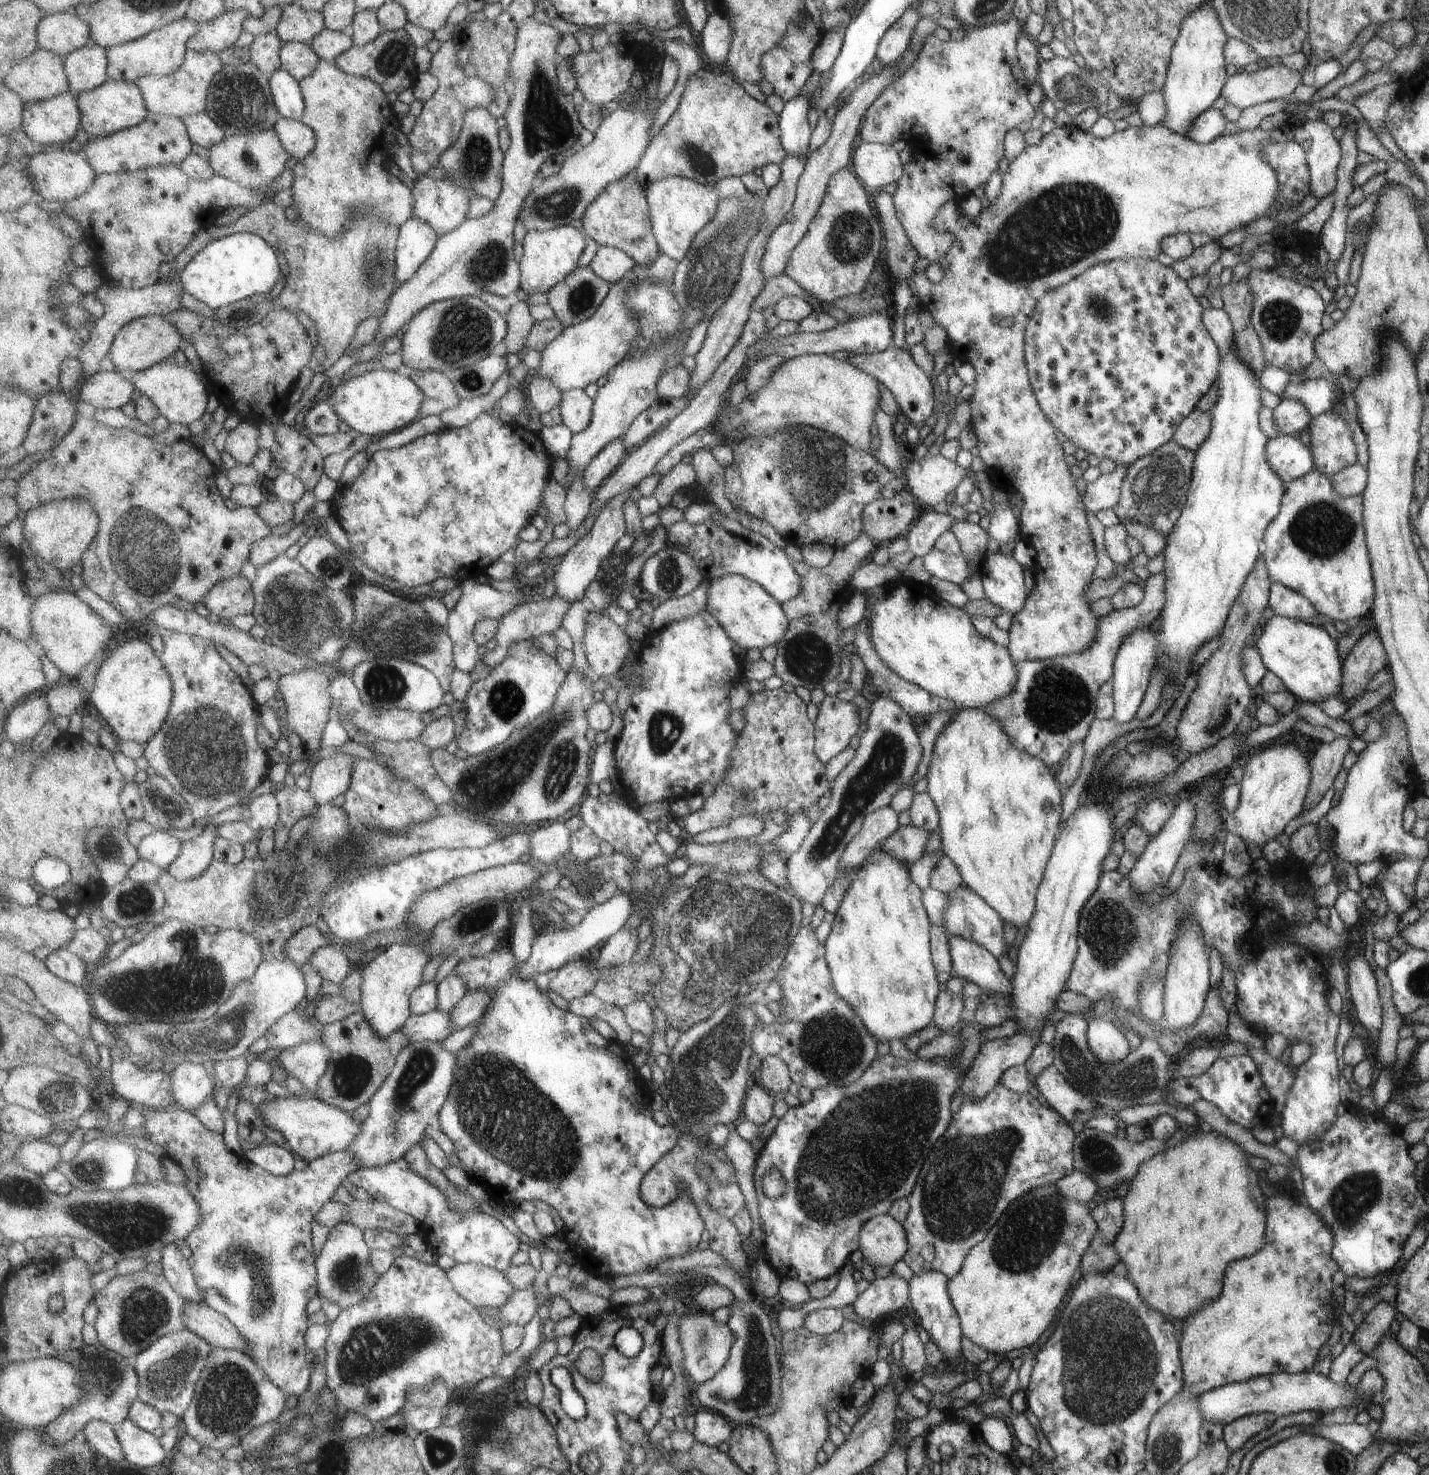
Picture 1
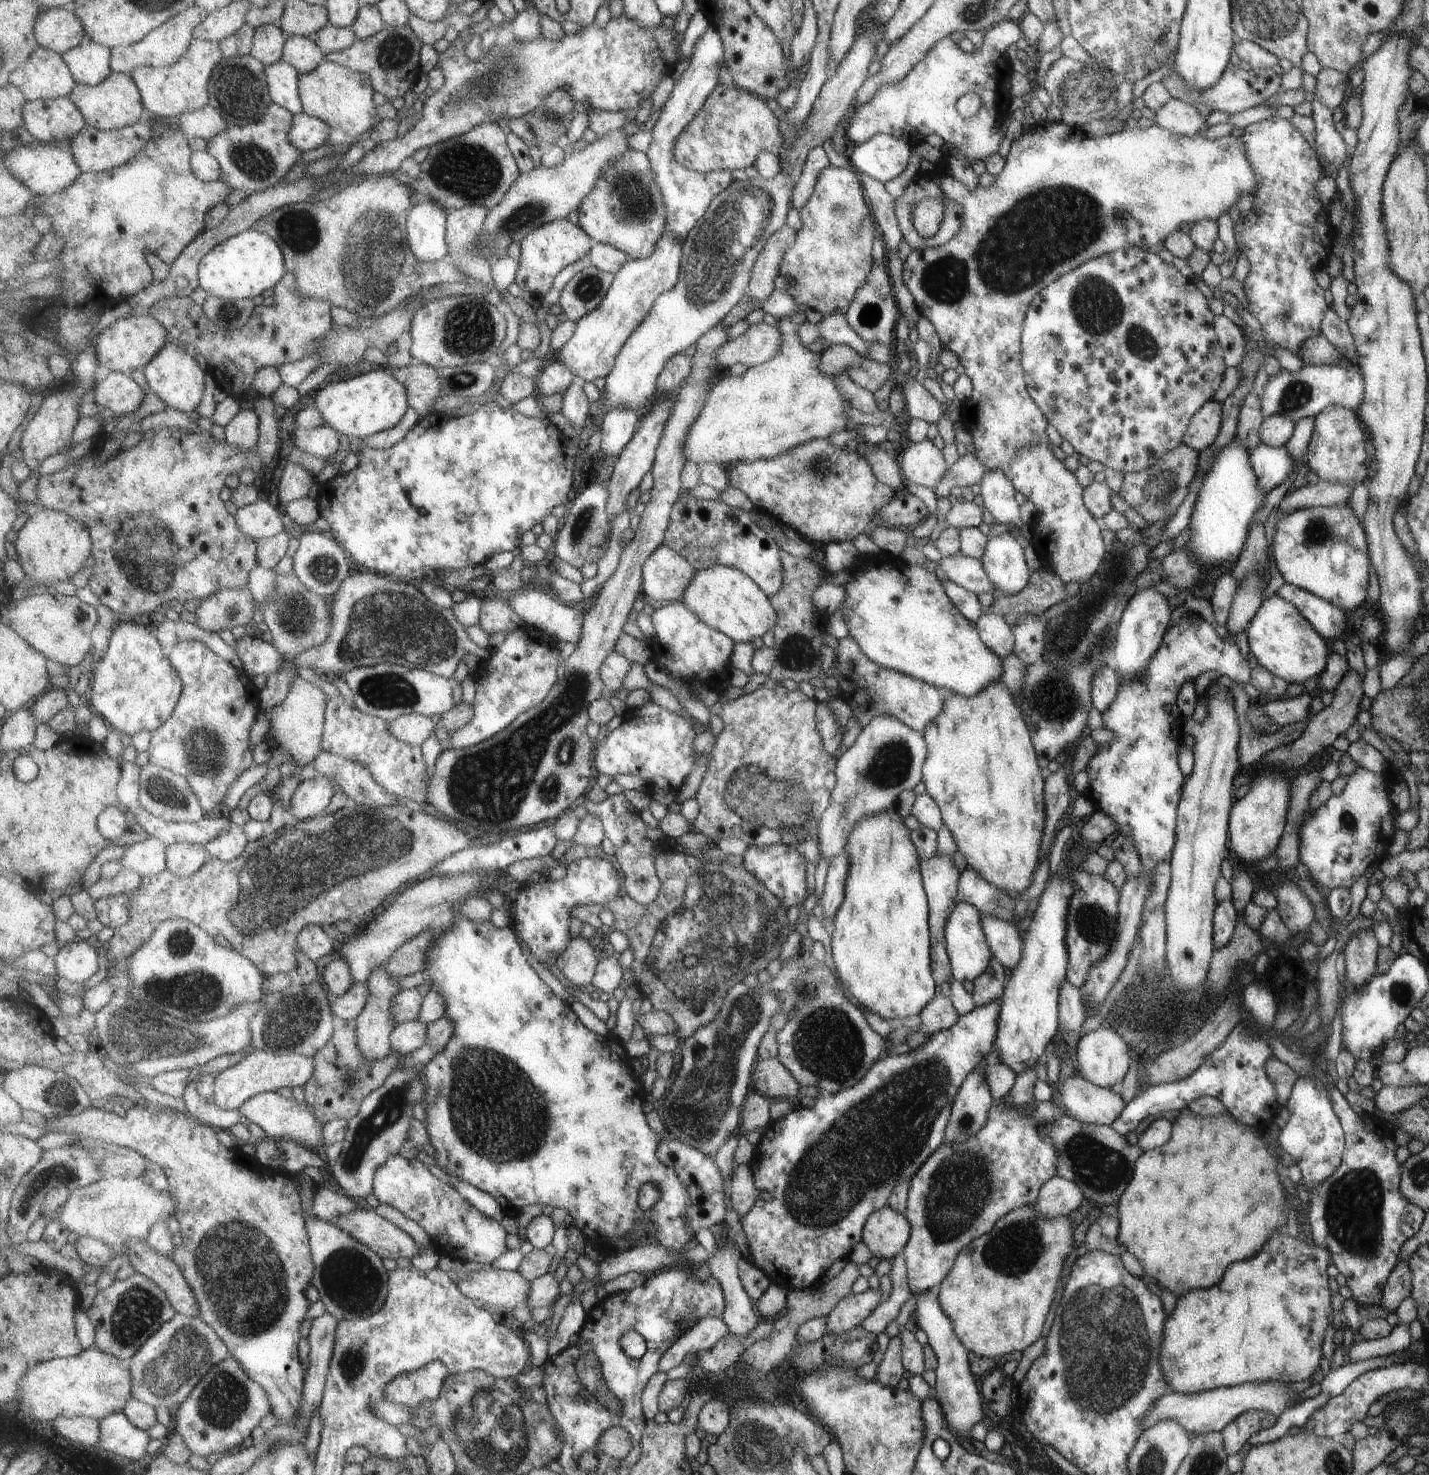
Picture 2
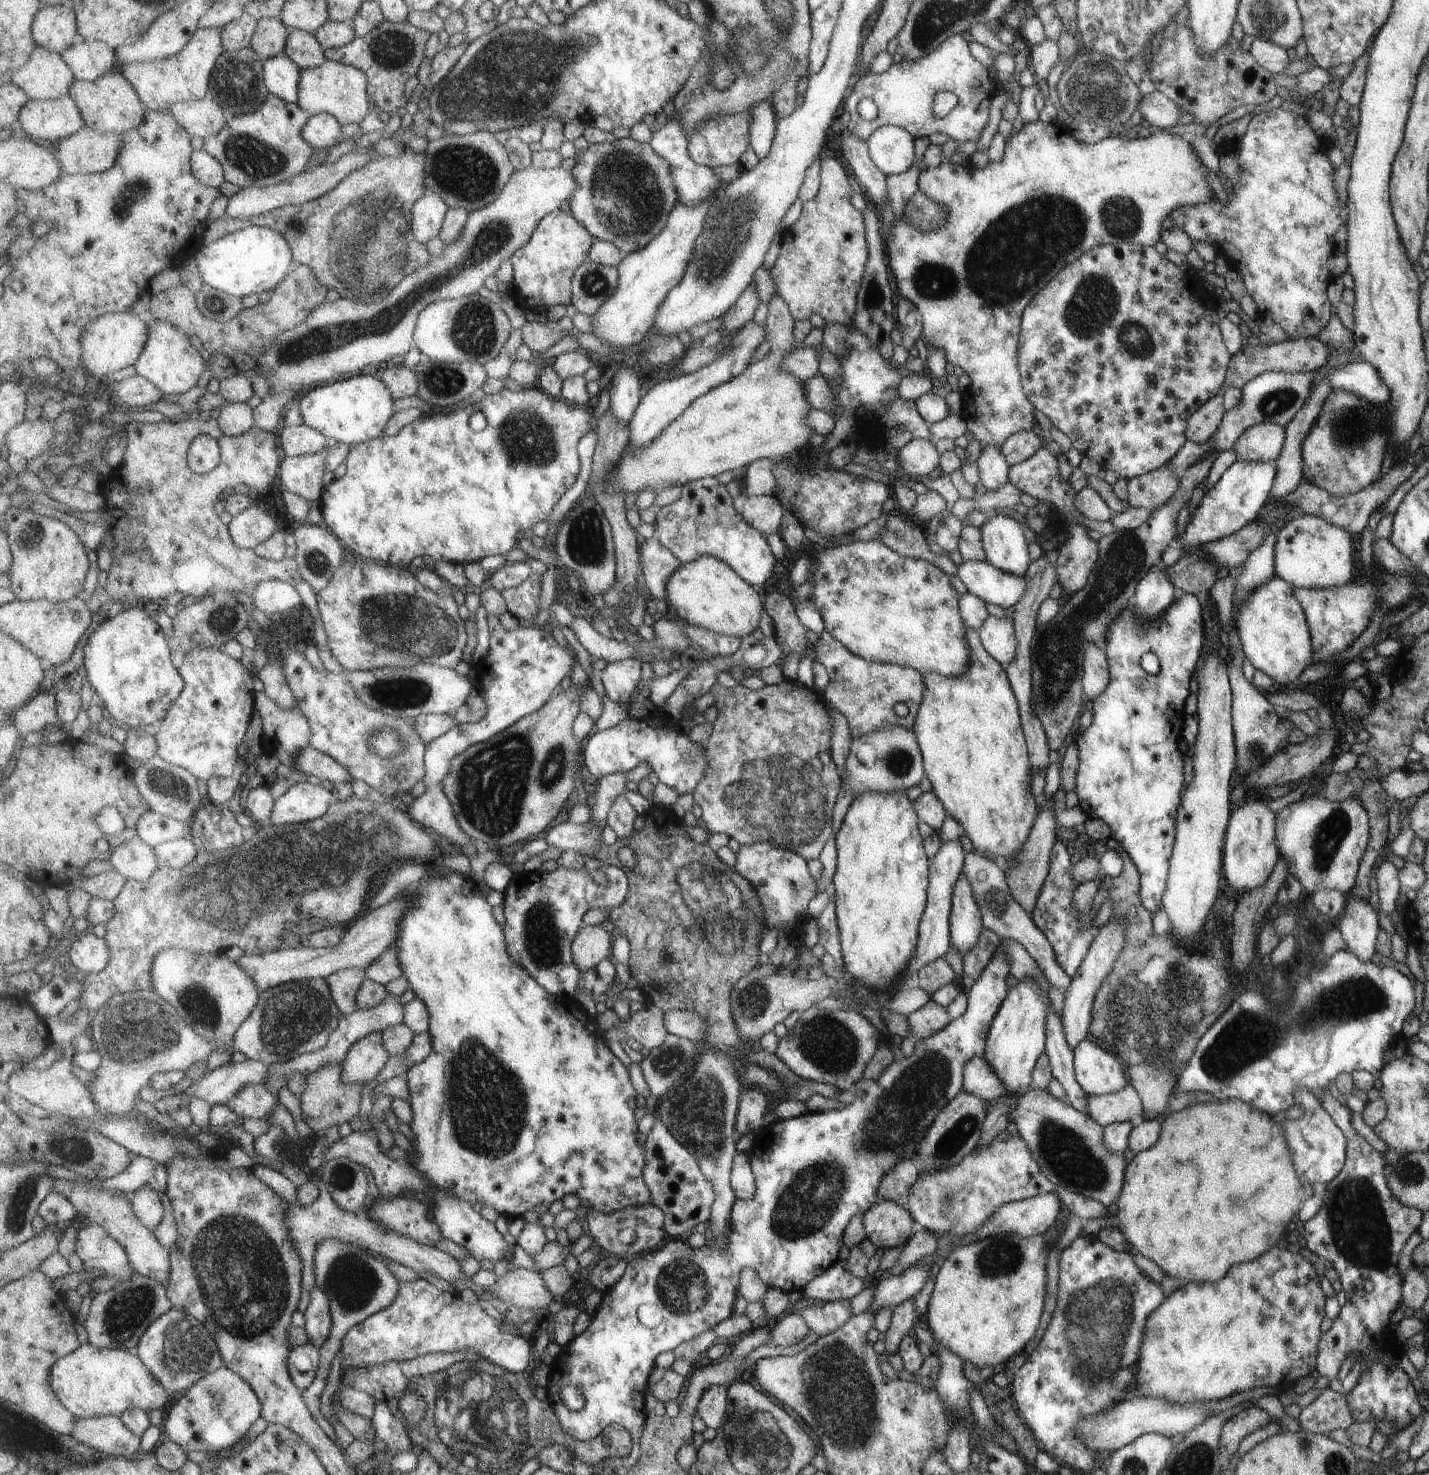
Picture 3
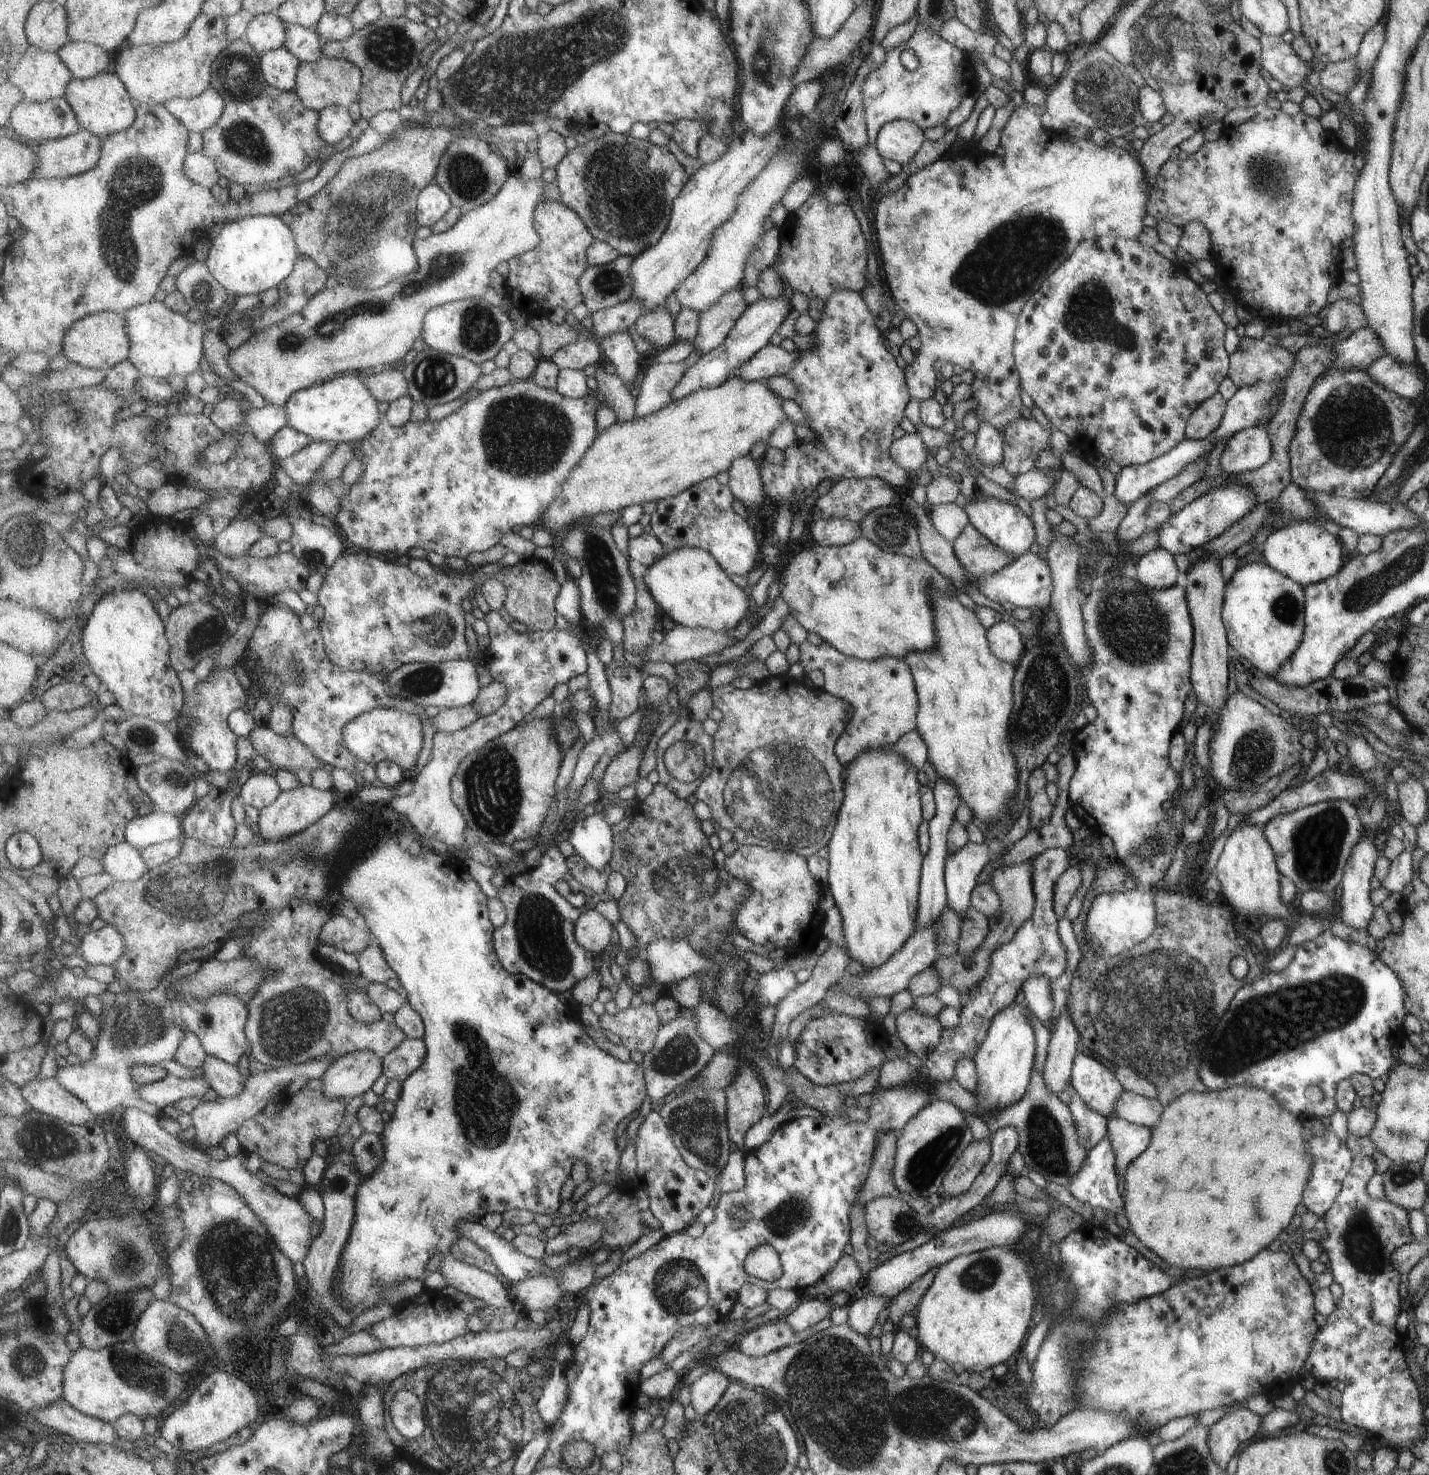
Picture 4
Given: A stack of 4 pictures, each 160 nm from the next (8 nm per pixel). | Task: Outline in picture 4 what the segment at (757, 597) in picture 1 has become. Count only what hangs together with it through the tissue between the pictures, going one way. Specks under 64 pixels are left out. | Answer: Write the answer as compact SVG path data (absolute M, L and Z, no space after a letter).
M681 547L667 553L647 569L643 578L647 586L650 586L651 594L662 610L677 624L694 629L733 630L748 609L747 595L743 594L742 589L731 582L729 573L723 568L718 558L715 558L715 555L708 550L697 547Z

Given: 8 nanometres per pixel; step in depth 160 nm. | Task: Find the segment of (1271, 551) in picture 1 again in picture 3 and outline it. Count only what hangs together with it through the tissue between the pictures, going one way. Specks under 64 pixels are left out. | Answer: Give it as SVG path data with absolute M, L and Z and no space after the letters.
M1297 515L1277 531L1273 547L1274 574L1293 587L1322 589L1346 585L1353 576L1351 548L1351 533L1315 515Z

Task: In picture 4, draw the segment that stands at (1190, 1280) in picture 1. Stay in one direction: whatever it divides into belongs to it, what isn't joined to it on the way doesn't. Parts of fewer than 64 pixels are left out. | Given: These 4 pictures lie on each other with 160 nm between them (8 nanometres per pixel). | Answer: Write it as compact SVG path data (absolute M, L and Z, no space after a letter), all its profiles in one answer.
M1233 1086L1231 1090L1218 1090L1218 1091L1205 1091L1203 1094L1198 1092L1189 1092L1183 1093L1177 1100L1171 1101L1167 1103L1167 1106L1162 1110L1161 1120L1157 1125L1150 1128L1151 1140L1149 1140L1149 1146L1147 1146L1147 1150L1143 1150L1143 1154L1139 1154L1136 1156L1124 1170L1123 1174L1123 1192L1122 1192L1122 1201L1124 1206L1124 1215L1126 1216L1129 1224L1128 1230L1135 1234L1136 1238L1141 1240L1141 1244L1143 1246L1147 1246L1149 1250L1153 1250L1154 1254L1157 1254L1161 1260L1165 1260L1167 1264L1175 1264L1175 1266L1179 1266L1179 1268L1183 1268L1183 1270L1193 1270L1193 1268L1201 1268L1201 1270L1213 1270L1213 1268L1227 1268L1227 1266L1233 1266L1233 1264L1241 1264L1250 1258L1253 1258L1261 1249L1267 1248L1269 1242L1273 1242L1275 1240L1280 1240L1280 1232L1288 1225L1289 1218L1293 1216L1293 1212L1295 1212L1295 1206L1301 1202L1301 1192L1303 1192L1303 1186L1306 1186L1306 1182L1310 1180L1311 1174L1311 1165L1312 1158L1310 1157L1310 1151L1307 1150L1307 1136L1306 1130L1303 1128L1297 1116L1294 1115L1291 1111L1283 1110L1281 1106L1279 1106L1279 1102L1275 1100L1274 1096L1271 1094L1267 1094L1266 1090L1260 1088L1247 1088L1247 1086Z

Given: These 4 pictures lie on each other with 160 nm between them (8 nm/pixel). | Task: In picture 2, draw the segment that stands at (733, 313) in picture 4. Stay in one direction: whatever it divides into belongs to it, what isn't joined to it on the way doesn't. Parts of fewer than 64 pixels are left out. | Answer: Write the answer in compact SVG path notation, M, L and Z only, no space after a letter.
M783 224L767 238L751 267L752 276L743 300L759 308L774 289L774 278L778 274L778 264L788 246L794 243L796 231Z

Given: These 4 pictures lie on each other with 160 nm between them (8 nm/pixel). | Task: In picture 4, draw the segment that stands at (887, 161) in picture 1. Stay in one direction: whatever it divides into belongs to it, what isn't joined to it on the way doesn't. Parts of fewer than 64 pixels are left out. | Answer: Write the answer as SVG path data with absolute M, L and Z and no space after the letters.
M897 119L878 130L874 145L879 156L900 165L909 162L924 141L924 131L914 122Z

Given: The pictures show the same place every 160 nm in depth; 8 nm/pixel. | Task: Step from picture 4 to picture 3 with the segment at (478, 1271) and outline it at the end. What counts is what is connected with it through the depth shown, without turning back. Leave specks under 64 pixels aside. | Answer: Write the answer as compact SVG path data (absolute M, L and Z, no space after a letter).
M326 1188L321 1190L321 1198L318 1198L313 1204L294 1205L289 1203L286 1222L290 1226L291 1238L294 1239L299 1254L302 1255L304 1272L302 1285L308 1292L311 1292L312 1288L317 1285L315 1255L318 1244L327 1239L340 1240L344 1243L351 1243L358 1247L373 1250L391 1261L412 1268L416 1272L428 1272L443 1278L448 1283L454 1283L456 1280L470 1280L463 1272L458 1258L447 1254L439 1247L421 1244L398 1232L389 1230L385 1225L380 1225L378 1222L371 1220L365 1212L355 1214L343 1210L332 1199L332 1194Z

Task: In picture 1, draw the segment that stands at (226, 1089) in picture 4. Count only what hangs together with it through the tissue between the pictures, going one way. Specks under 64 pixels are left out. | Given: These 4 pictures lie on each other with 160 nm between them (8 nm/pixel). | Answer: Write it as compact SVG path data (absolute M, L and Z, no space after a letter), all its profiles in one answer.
M286 1094L285 1097L266 1102L260 1108L258 1123L263 1124L263 1119L270 1128L280 1132L285 1138L285 1145L305 1162L345 1151L362 1129L362 1123L358 1123L352 1113L309 1095L287 1097Z

